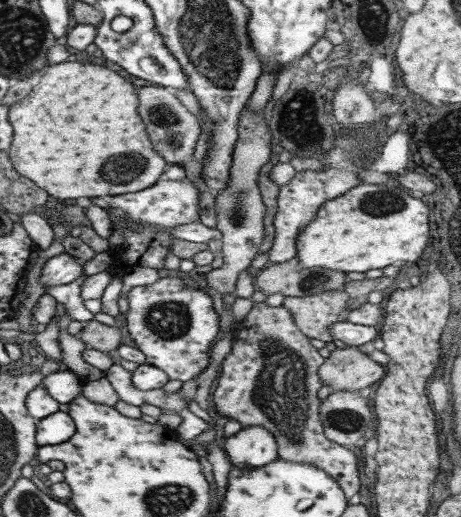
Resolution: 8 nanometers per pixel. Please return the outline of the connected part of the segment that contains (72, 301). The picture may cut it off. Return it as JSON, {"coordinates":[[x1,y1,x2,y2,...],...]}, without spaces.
{"coordinates":[[82,273,76,280,65,285,44,287,44,292,49,294,56,302,64,305,68,320,78,322,88,322,93,319,93,314,84,309,80,298,80,285,86,280,86,275]]}

